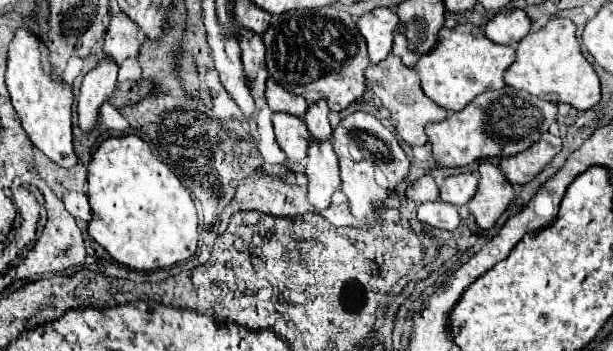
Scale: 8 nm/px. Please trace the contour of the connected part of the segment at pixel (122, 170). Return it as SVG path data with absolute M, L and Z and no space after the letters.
M110 136L98 146L88 164L88 198L92 208L88 234L116 262L136 270L156 270L196 252L198 216L194 202L176 174L154 158L140 136Z

